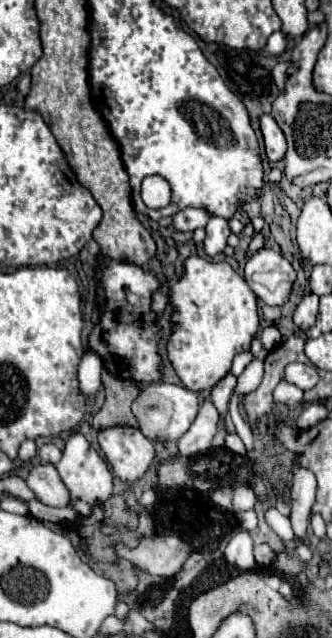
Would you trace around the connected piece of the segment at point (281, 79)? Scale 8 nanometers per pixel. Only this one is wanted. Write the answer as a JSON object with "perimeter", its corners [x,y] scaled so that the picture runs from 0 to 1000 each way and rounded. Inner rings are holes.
{"perimeter":[[[867,96],[843,97],[828,103],[828,107],[816,113],[816,118],[822,119],[822,127],[828,129],[843,144],[855,143],[858,125],[864,121],[861,113],[873,100],[877,99]]]}

